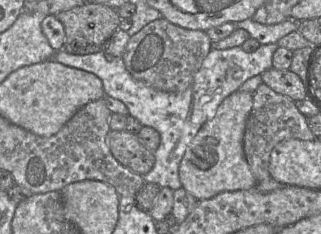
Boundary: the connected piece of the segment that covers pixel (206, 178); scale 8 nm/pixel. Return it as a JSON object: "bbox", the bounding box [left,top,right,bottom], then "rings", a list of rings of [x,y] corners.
{"bbox":[179,91,257,200],"rings":[[[236,91],[226,97],[211,119],[202,125],[179,165],[182,187],[197,200],[210,199],[224,191],[256,188],[257,180],[246,160],[243,139],[253,106],[253,93]]]}

